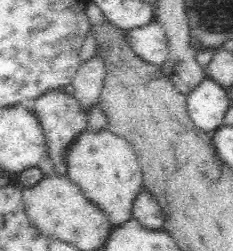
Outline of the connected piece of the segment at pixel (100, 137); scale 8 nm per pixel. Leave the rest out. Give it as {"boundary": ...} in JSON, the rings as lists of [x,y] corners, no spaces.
{"boundary":[[[86,128],[80,132],[65,151],[68,176],[84,195],[108,216],[112,230],[131,217],[133,201],[142,189],[142,169],[136,153],[123,137],[107,129],[94,131]]]}

